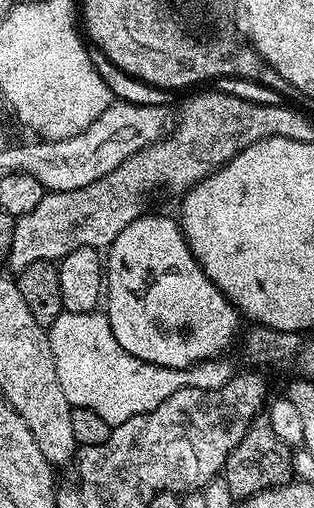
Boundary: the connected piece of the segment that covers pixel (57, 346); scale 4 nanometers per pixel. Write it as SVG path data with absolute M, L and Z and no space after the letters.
M93 311L84 314L63 312L54 319L54 323L47 326L50 339L50 351L54 351L54 371L58 371L58 383L62 383L62 395L77 409L94 411L101 419L113 427L126 423L134 415L142 415L146 411L154 411L158 403L162 403L174 391L182 391L186 387L199 389L217 389L222 387L230 376L228 365L224 359L209 359L197 361L188 369L171 369L161 365L151 365L134 355L130 355L110 331L107 312Z

